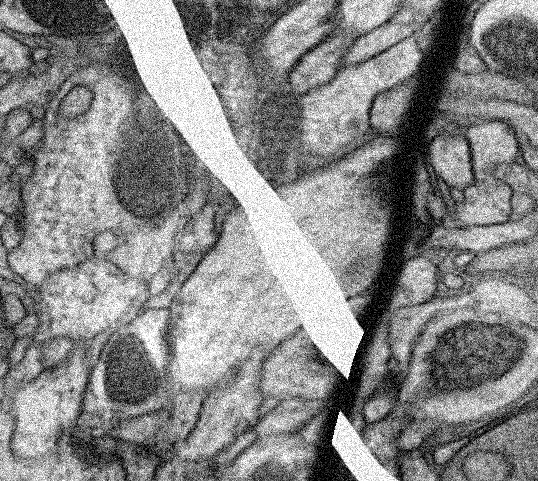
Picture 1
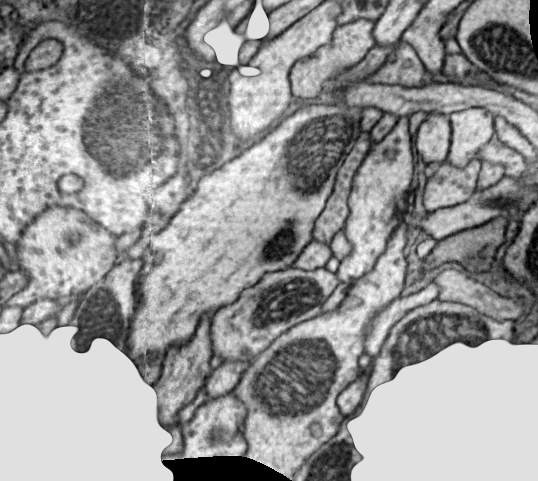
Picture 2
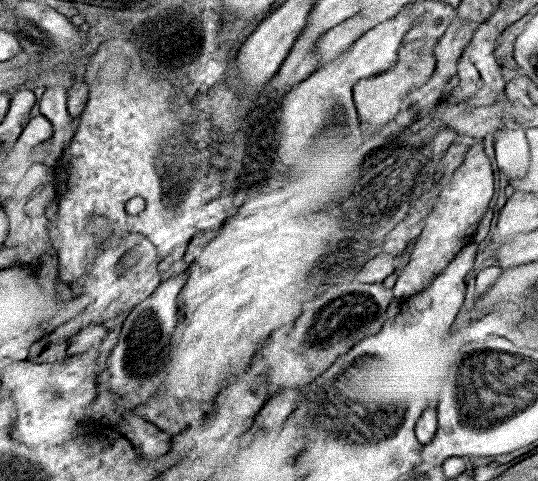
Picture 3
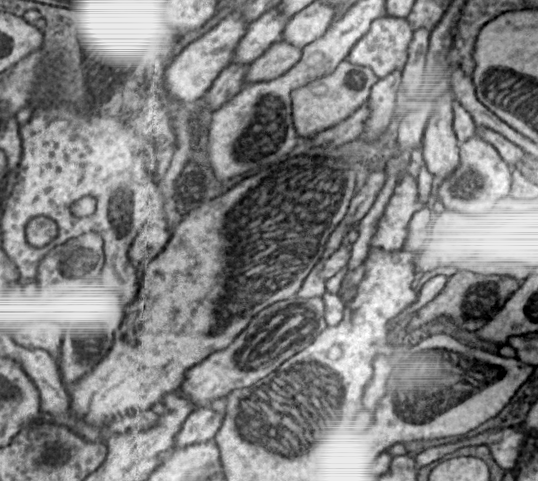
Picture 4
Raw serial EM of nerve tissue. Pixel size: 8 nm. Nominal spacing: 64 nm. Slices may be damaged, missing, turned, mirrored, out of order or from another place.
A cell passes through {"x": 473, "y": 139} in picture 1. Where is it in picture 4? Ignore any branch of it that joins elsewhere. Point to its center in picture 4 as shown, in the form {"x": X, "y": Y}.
{"x": 483, "y": 178}

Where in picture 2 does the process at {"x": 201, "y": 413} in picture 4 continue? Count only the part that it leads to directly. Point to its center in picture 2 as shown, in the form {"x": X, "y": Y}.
{"x": 228, "y": 376}

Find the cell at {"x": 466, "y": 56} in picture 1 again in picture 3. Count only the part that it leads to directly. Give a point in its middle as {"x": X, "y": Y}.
{"x": 517, "y": 92}

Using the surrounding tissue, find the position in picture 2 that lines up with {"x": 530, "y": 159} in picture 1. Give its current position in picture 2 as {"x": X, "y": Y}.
{"x": 503, "y": 137}

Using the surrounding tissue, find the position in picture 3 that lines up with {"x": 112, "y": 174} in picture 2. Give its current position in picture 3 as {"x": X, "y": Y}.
{"x": 169, "y": 193}

